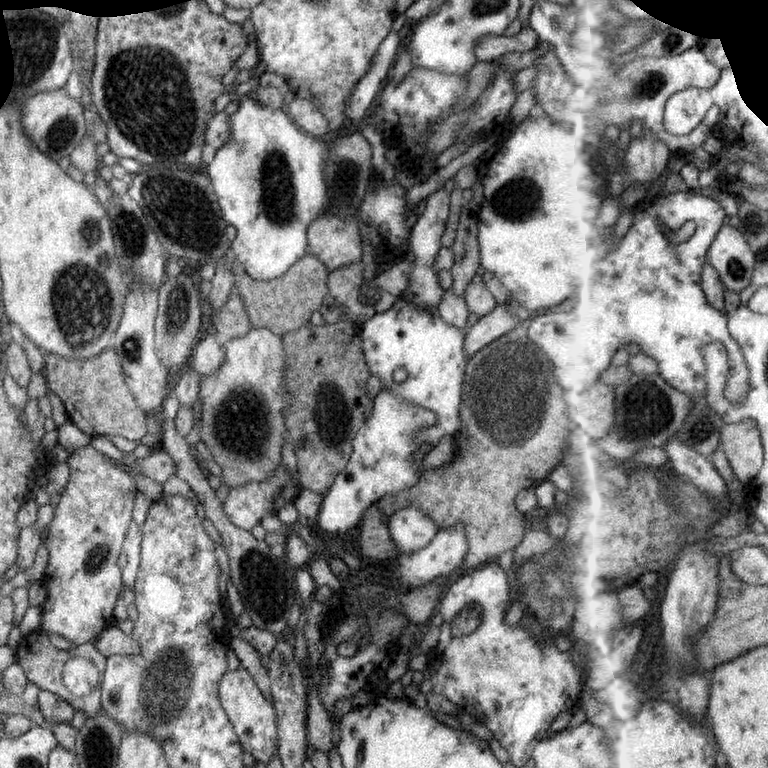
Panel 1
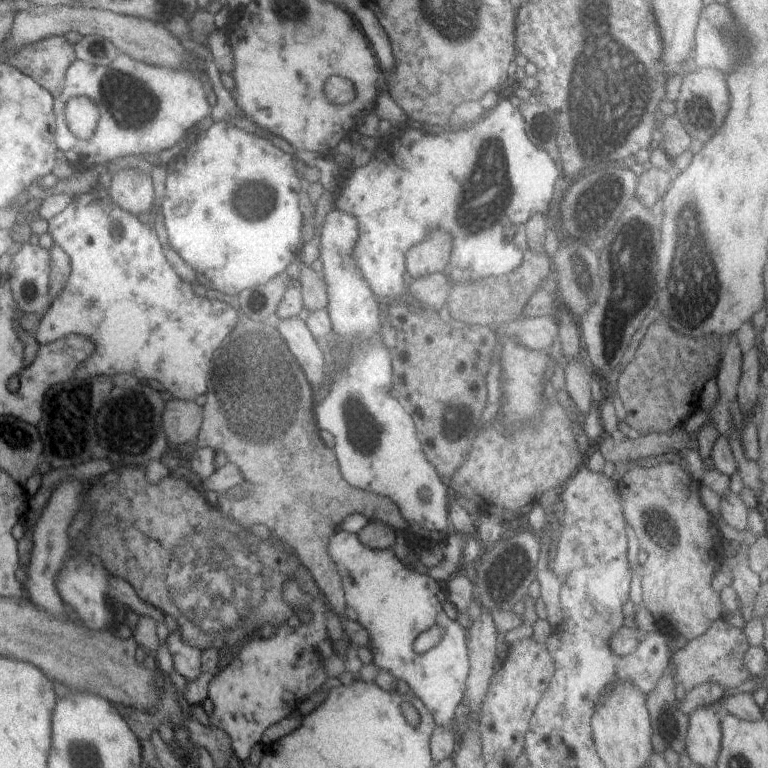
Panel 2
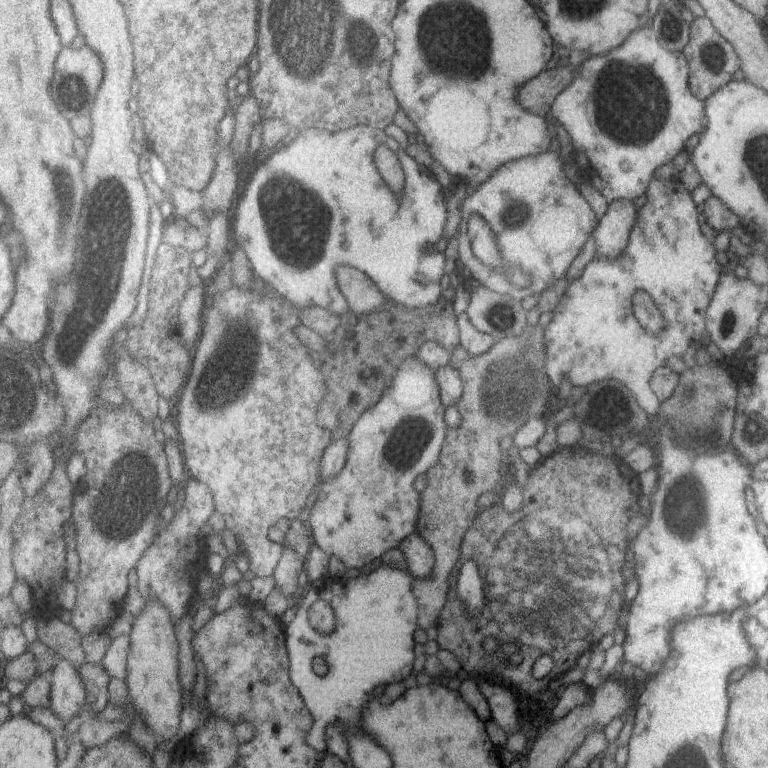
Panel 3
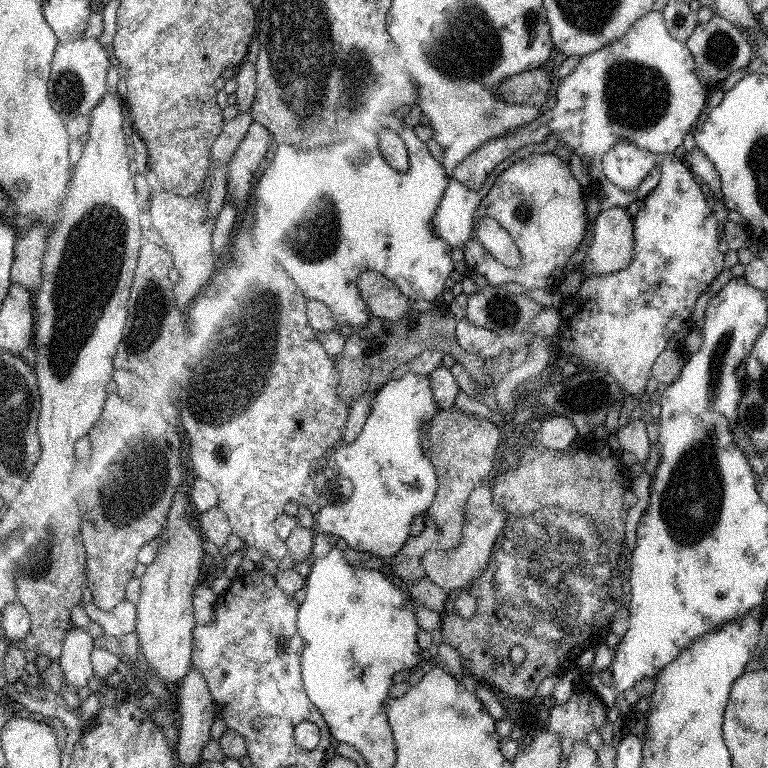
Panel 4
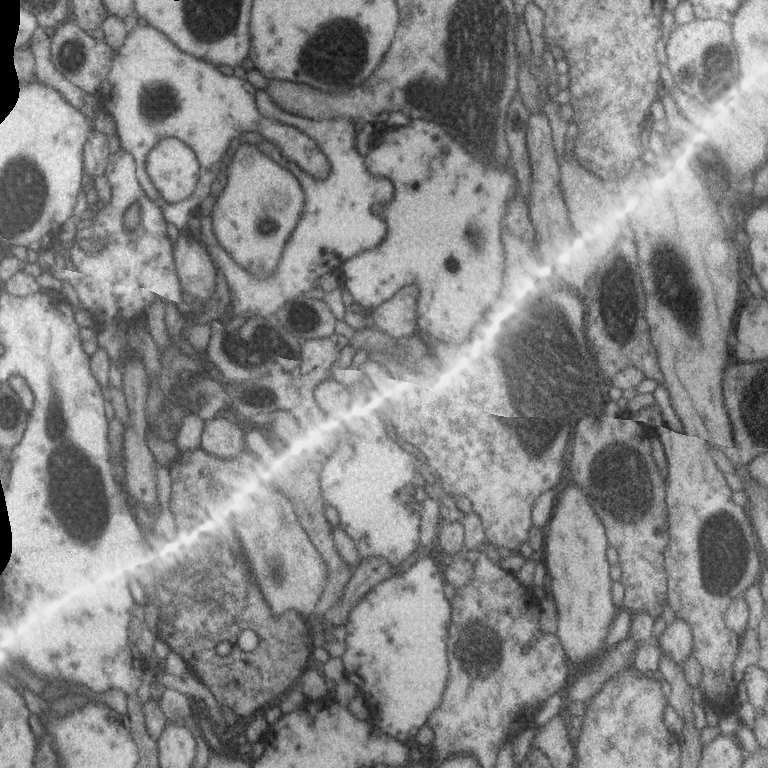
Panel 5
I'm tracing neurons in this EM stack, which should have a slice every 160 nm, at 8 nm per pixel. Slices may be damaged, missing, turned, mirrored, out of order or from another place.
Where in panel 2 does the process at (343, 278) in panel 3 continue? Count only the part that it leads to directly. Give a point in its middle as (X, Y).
(433, 254)

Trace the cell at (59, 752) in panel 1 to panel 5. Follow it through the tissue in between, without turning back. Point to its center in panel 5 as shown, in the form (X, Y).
(676, 642)

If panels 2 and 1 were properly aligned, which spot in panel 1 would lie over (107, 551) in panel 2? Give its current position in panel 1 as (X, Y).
(659, 542)

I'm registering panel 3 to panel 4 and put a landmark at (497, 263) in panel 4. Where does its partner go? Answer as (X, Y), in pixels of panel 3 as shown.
(490, 271)

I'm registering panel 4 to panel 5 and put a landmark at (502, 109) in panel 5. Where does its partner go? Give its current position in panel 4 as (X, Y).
(279, 118)

